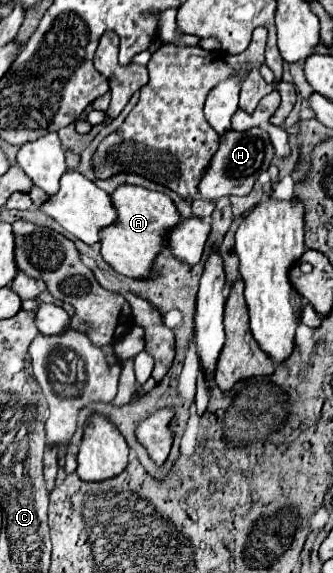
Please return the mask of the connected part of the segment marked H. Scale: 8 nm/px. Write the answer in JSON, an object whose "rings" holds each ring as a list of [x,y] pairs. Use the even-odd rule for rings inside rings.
{"rings":[[[254,127],[248,131],[228,131],[226,137],[220,141],[218,153],[212,157],[212,163],[206,169],[206,175],[200,181],[198,195],[206,199],[214,199],[214,201],[224,195],[226,197],[248,195],[258,175],[270,167],[272,159],[274,159],[274,147],[264,127]]]}

